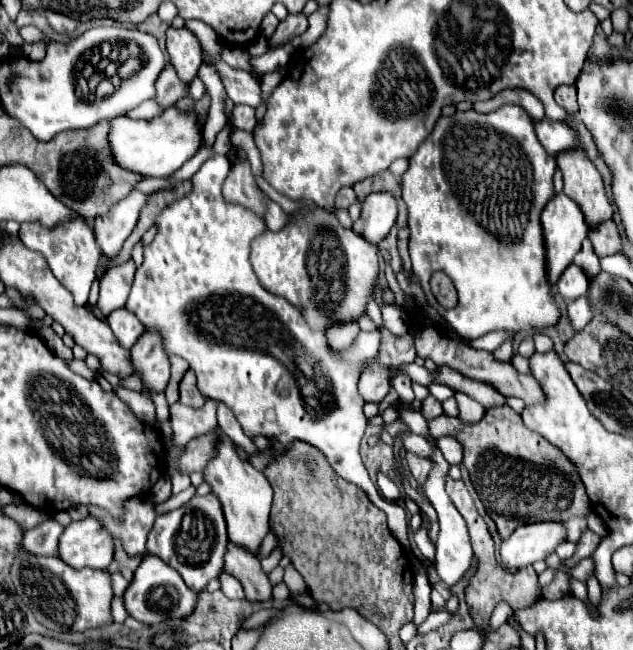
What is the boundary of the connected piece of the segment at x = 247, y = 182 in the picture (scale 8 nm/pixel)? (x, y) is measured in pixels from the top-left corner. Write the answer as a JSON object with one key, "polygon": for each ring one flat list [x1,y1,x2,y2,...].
{"polygon":[[250,162,232,164,224,184,224,198,228,202,244,204,246,208,254,210,258,216,264,216,264,194,254,182,254,176,250,172]]}

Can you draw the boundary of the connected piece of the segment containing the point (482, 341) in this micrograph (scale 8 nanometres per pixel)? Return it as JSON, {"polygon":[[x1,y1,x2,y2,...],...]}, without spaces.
{"polygon":[[490,332,478,340,472,340,470,346,476,350,486,350,486,352,494,352,504,340,510,340,512,336,508,332]]}

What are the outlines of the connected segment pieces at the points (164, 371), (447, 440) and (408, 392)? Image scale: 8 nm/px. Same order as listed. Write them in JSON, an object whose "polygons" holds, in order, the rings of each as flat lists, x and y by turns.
{"polygons":[[[146,330,132,346,134,372,142,376,146,392,164,392,170,378,170,360,162,342,160,332]],[[444,436,438,440,438,448,450,464,462,464,462,444,454,436]],[[404,372,396,374,396,376,392,378,392,388,398,392,398,396,400,396,400,400,402,400,404,404,410,404,410,402,414,400,412,380,408,378,408,374,404,374]]]}

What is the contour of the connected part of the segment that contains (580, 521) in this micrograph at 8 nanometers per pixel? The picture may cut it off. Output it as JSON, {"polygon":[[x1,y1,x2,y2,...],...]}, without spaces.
{"polygon":[[572,518,572,520,564,520,564,528,566,528,566,540,578,540,582,530,586,528,586,518]]}

